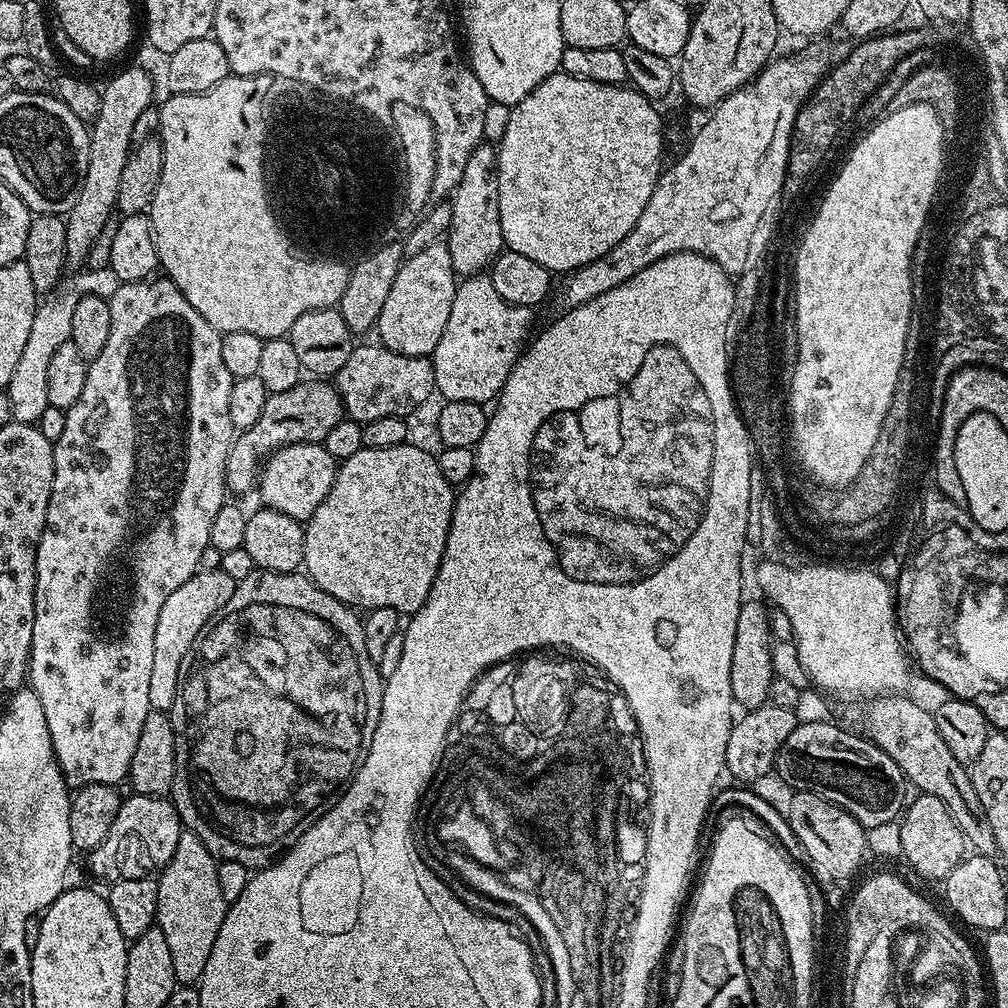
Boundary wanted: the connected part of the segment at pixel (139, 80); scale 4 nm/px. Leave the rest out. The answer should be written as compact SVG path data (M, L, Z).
M128 68L118 73L108 85L103 85L100 98L101 109L96 120L90 124L86 174L80 183L74 206L66 213L66 261L69 265L83 265L87 261L90 246L96 244L104 227L113 219L112 212L117 211L122 170L126 170L128 153L134 147L131 140L134 122L141 117L142 110L154 104L152 80L140 68Z

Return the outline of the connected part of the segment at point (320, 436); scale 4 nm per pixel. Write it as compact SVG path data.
M312 378L307 382L301 382L293 386L290 390L273 392L268 397L266 406L262 406L262 414L250 430L239 433L233 439L232 449L226 458L226 489L232 492L248 492L257 487L258 473L265 460L279 448L285 448L291 444L323 444L326 434L338 426L338 422L345 419L344 403L340 400L335 387L331 383L321 382L319 379Z

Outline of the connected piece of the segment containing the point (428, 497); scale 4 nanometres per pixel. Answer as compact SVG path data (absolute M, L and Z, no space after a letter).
M412 443L386 450L362 447L358 454L339 461L330 494L304 524L302 568L306 576L326 595L357 609L394 608L401 614L415 614L428 602L444 557L457 493L454 485L442 478L436 456Z

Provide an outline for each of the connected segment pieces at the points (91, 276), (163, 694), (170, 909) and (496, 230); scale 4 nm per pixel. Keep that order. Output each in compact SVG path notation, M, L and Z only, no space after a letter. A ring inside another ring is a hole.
M88 268L80 270L76 277L69 282L69 292L57 291L55 295L39 305L34 314L34 326L30 326L30 338L26 338L26 346L18 366L14 370L14 378L10 378L10 386L6 393L12 411L12 420L17 424L36 424L42 418L42 410L48 407L46 398L46 373L50 367L50 358L62 346L62 342L72 339L70 334L70 318L74 318L74 306L78 306L81 296L110 297L115 294L122 281L114 274L114 270L107 268Z
M221 568L205 572L197 570L189 580L182 582L182 586L178 586L178 590L174 590L174 594L170 594L170 598L166 598L166 602L162 602L162 611L158 613L158 627L154 629L154 662L150 665L150 706L153 710L168 712L171 709L176 701L178 674L186 658L186 650L190 650L194 638L198 638L202 626L206 626L206 622L210 622L210 618L218 614L218 610L222 610L226 602L230 602L235 589L236 580L230 578L230 574L226 574Z
M182 830L174 858L161 869L162 874L157 879L156 924L169 943L177 983L184 986L199 981L230 907L220 884L217 865L215 855L201 842L200 836Z
M482 142L466 158L462 169L462 182L450 197L450 226L446 243L450 250L450 262L457 277L479 276L500 255L505 247L502 238L502 222L498 214L498 174L496 173L497 149Z

